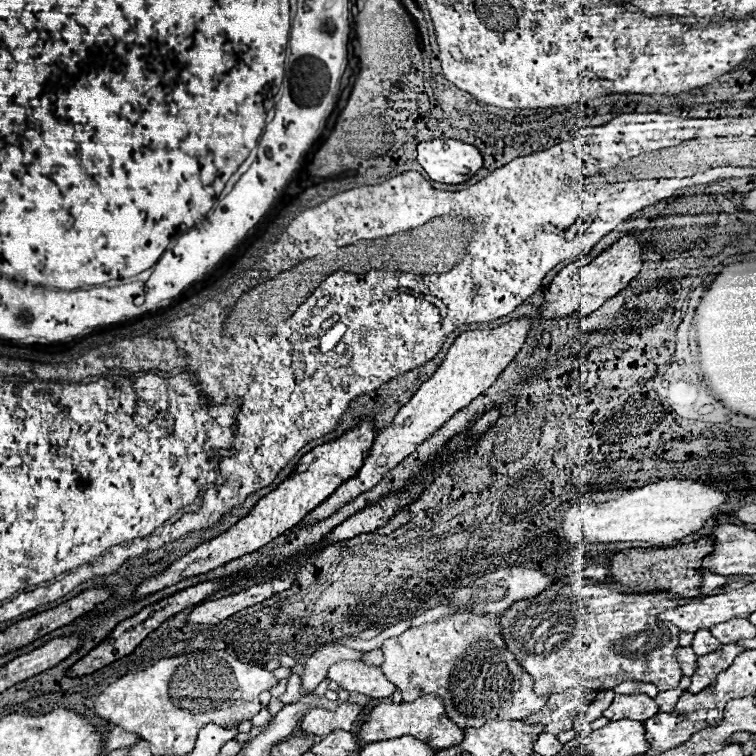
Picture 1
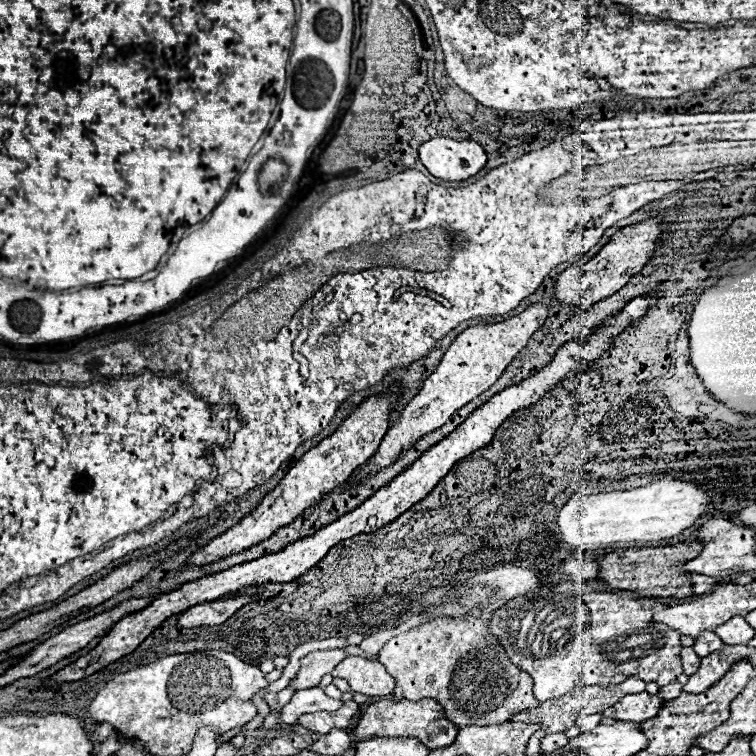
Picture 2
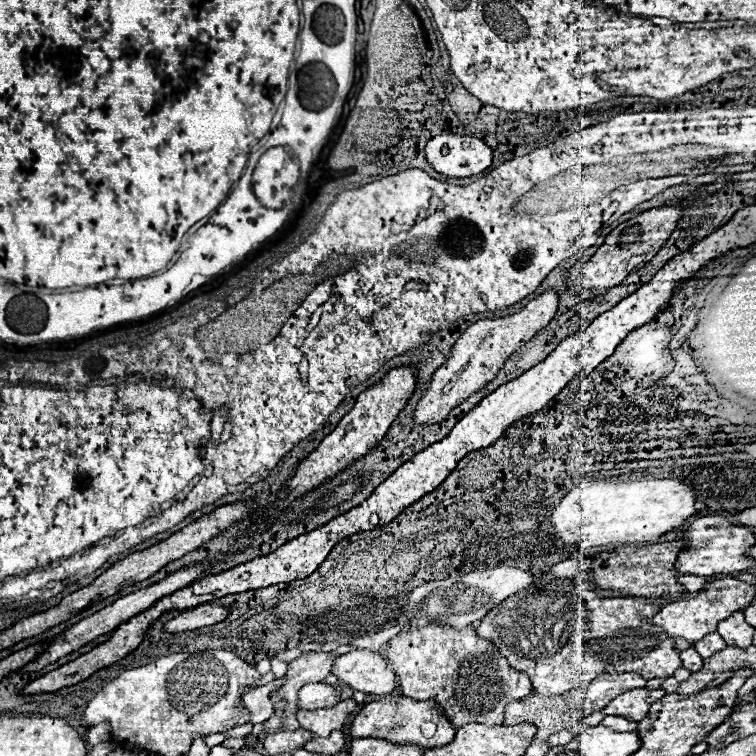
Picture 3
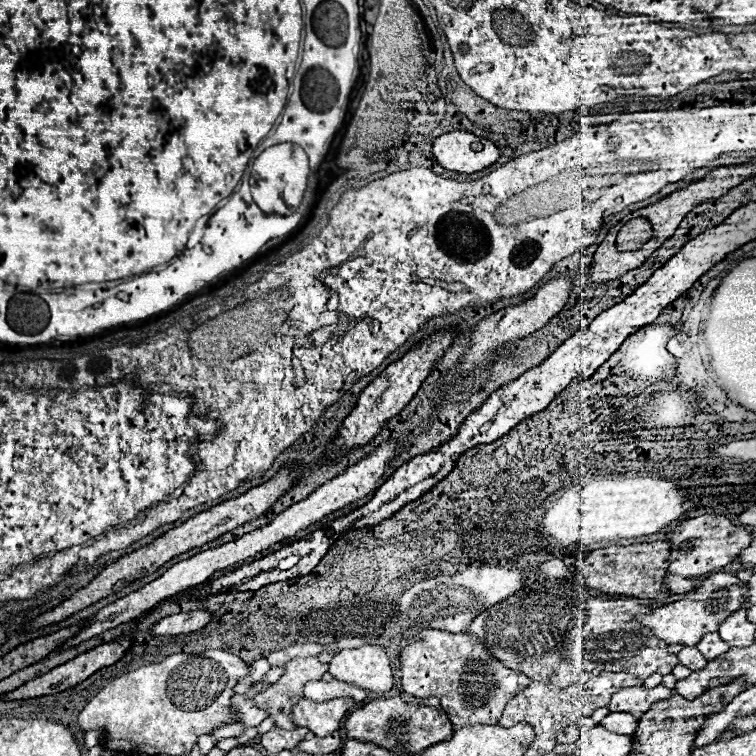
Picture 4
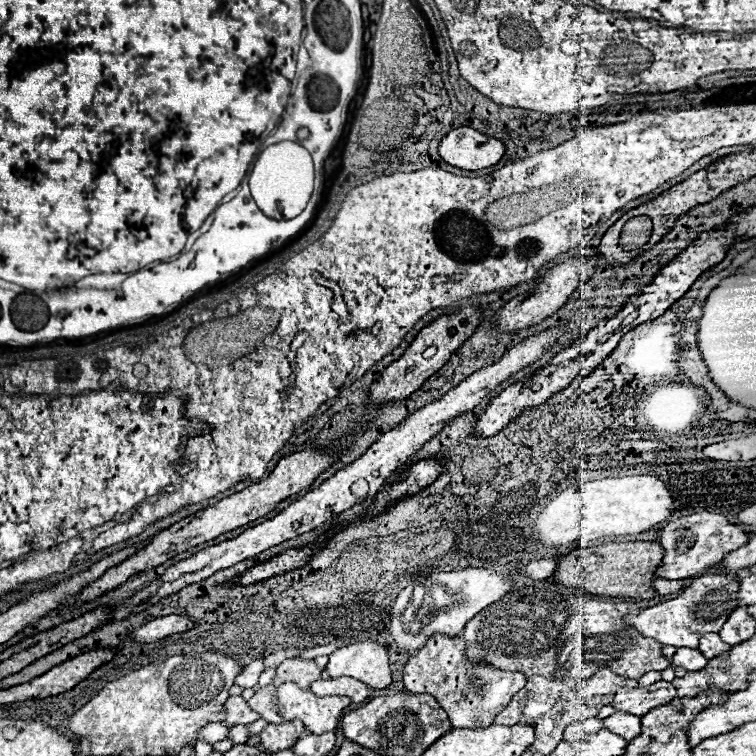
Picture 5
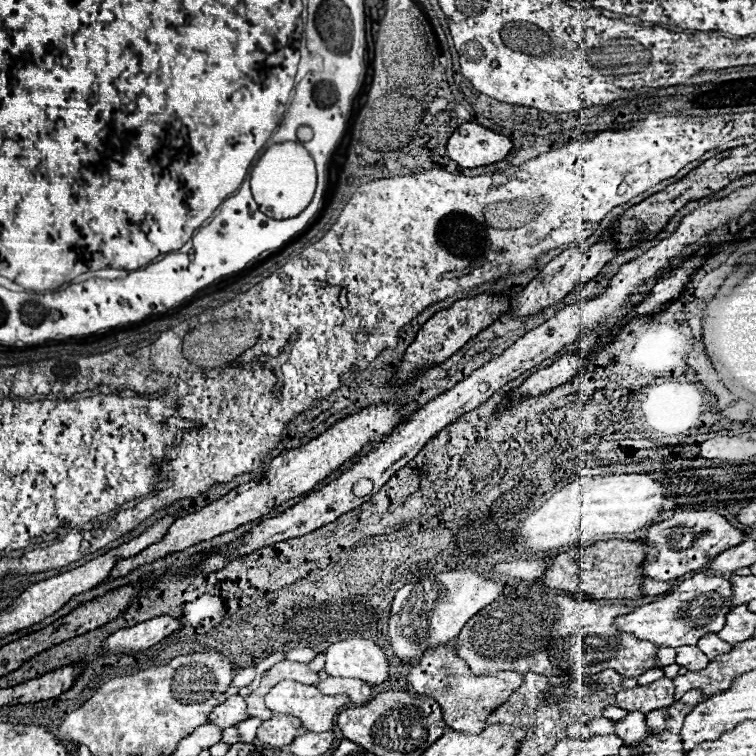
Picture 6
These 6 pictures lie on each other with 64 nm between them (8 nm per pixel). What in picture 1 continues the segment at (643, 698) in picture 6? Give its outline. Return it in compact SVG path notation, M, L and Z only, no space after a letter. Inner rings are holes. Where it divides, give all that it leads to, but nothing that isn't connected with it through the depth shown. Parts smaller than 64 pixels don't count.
M616 694L616 698L612 700L612 704L604 710L604 718L608 720L624 720L624 718L632 718L632 720L648 720L652 716L656 716L658 704L654 698L646 696L646 694Z

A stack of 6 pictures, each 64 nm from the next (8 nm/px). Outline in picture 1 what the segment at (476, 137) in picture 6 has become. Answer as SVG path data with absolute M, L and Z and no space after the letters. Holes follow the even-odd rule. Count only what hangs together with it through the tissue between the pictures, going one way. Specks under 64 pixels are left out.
M436 138L418 144L418 162L432 180L462 184L482 168L482 154L474 144Z

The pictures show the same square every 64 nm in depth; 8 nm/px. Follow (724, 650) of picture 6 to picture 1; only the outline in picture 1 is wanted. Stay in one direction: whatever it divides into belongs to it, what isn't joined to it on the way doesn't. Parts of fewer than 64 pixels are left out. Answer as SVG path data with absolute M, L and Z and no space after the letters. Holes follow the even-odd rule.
M698 630L696 636L694 636L694 642L692 642L692 648L698 656L704 656L704 654L710 654L712 650L716 650L720 646L720 640L714 638L710 634L710 630Z

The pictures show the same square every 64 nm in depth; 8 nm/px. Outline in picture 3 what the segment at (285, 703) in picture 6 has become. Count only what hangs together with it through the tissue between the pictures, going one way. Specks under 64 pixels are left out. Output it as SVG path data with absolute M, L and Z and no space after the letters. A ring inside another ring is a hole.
M348 698L340 700L332 708L320 708L320 710L298 710L298 722L302 728L314 732L316 736L328 736L332 730L342 730L348 716L354 712L358 704Z

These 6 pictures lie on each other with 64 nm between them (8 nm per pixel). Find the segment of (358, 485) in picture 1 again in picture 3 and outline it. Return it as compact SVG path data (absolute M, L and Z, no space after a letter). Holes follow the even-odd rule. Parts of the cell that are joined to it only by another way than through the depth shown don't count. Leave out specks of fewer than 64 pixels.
M550 288L514 314L508 314L502 318L478 320L472 326L468 326L464 330L464 334L460 336L460 340L454 344L446 364L442 368L438 368L436 374L432 376L430 388L426 390L424 398L418 402L418 408L414 410L414 420L418 424L442 422L454 406L464 402L476 390L484 388L496 376L496 372L502 368L504 360L554 318L554 314L558 310L558 298L560 298L560 292L556 288Z

